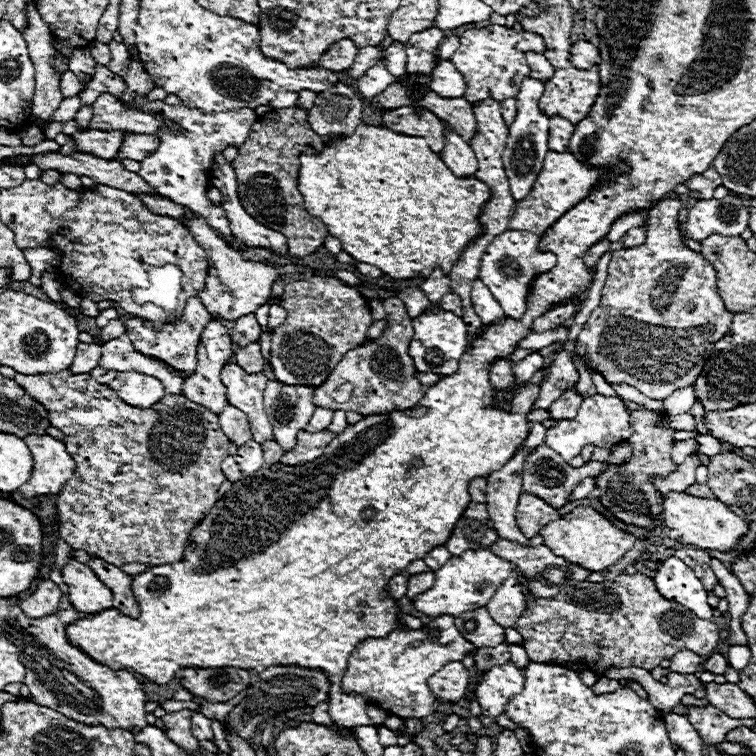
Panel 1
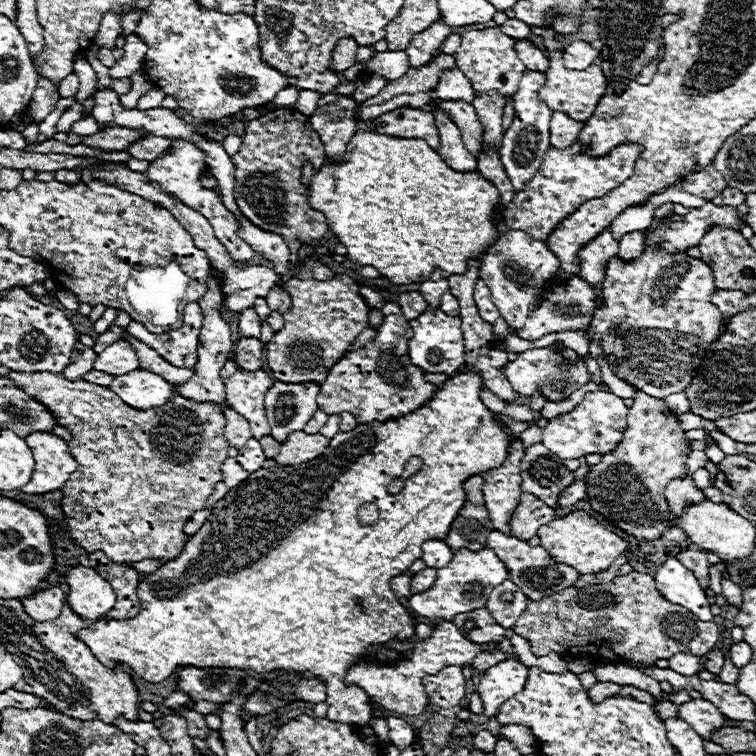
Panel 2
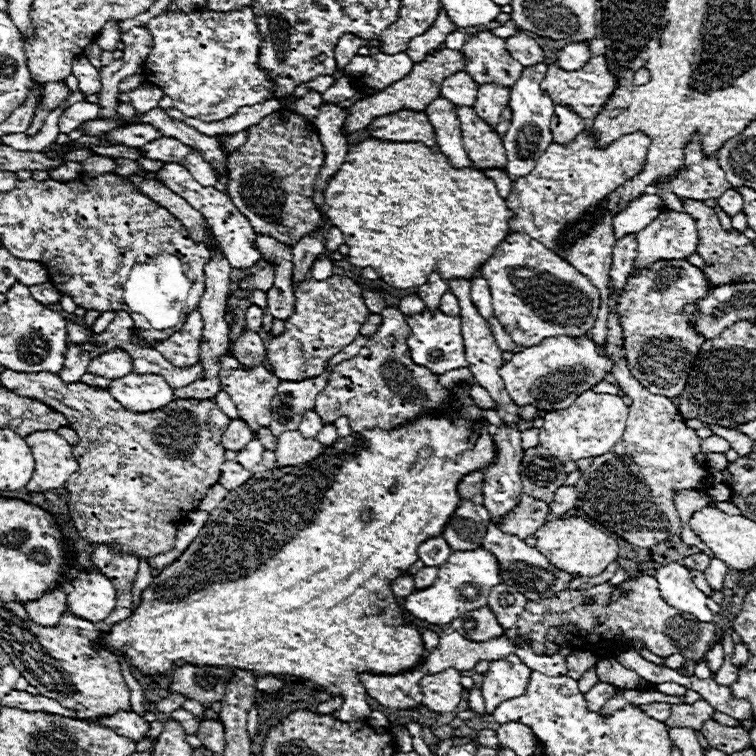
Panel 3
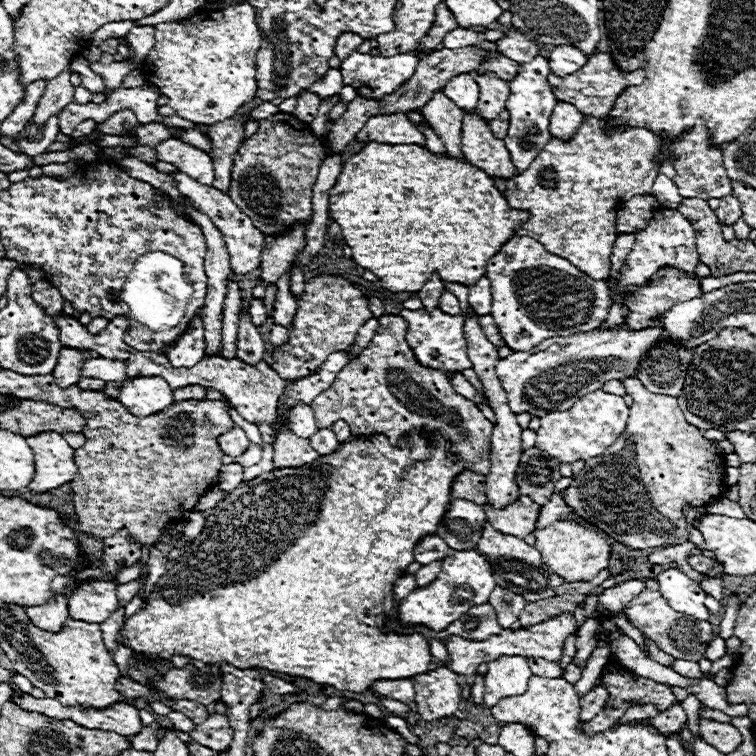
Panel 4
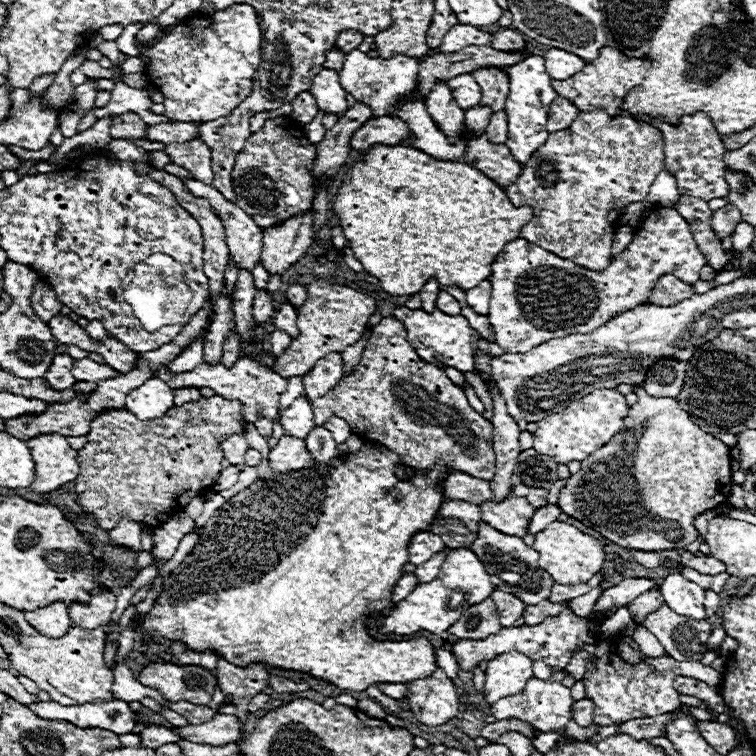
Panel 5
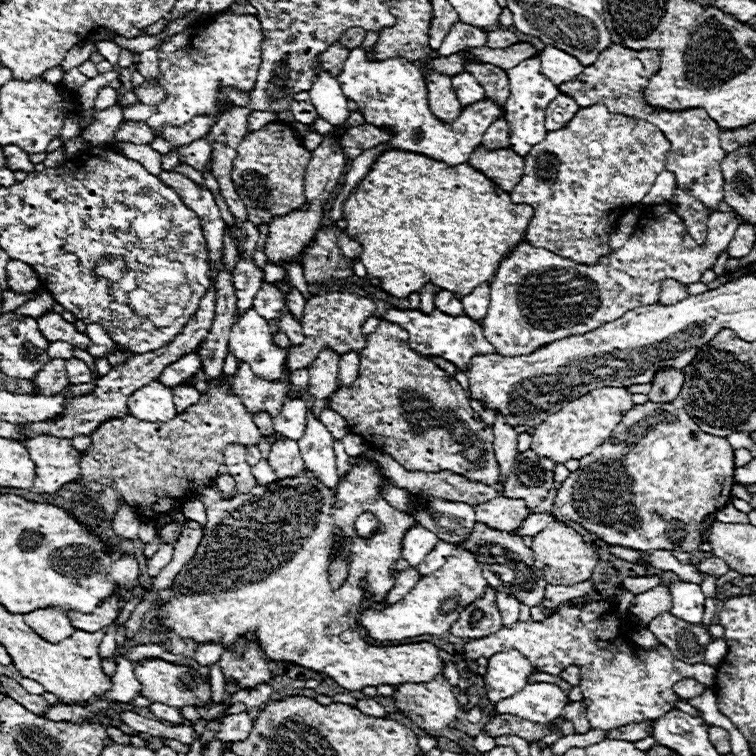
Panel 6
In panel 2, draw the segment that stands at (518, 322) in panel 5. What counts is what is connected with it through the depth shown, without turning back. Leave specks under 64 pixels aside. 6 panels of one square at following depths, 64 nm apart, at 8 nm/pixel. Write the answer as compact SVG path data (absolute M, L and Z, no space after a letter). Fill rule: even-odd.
M706 202L700 208L692 208L686 216L674 214L668 224L658 228L652 236L646 234L646 244L654 244L654 238L662 236L662 248L668 252L686 252L688 246L698 246L702 236L710 230L712 224L722 228L742 230L746 222L738 218L738 208L732 206L716 206L714 202ZM508 230L500 234L482 256L480 278L490 288L492 300L502 312L506 324L520 330L520 338L536 340L550 332L578 332L590 324L590 316L594 314L594 292L582 278L572 278L568 286L546 290L544 282L552 278L558 268L560 260L546 248L546 244L522 230Z

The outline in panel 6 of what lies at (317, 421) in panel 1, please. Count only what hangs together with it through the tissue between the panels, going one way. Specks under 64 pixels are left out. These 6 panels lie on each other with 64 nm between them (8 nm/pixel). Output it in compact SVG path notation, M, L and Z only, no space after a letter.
M302 398L286 400L282 406L282 412L272 418L274 430L280 432L284 438L300 440L306 430L306 414L308 414L306 400Z

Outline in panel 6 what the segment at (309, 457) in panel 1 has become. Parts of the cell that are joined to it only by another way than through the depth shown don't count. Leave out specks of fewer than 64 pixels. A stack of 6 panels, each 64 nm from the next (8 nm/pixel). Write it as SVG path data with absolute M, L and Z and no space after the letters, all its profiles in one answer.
M286 438L272 444L268 464L278 474L278 478L298 476L302 470L306 470L306 462L300 454L298 442L296 440L286 440Z

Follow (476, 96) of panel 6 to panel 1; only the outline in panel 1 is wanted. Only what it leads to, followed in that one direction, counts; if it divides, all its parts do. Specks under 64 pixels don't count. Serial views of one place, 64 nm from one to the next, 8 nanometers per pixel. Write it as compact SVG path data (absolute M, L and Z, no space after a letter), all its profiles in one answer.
M438 60L432 70L430 88L442 98L460 98L466 92L462 74L448 60Z

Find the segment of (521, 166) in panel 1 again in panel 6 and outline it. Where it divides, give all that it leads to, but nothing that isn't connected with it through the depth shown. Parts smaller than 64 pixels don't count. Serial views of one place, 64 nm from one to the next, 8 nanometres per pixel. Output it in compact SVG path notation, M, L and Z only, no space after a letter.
M532 56L506 72L508 82L510 82L510 96L504 104L504 118L506 118L508 130L510 130L510 150L514 150L522 158L532 150L532 146L536 146L538 142L542 142L546 138L546 128L544 128L546 114L544 112L546 112L550 100L554 100L558 96L558 88L552 84L552 80L548 76L542 74L540 66L542 66L540 58Z

